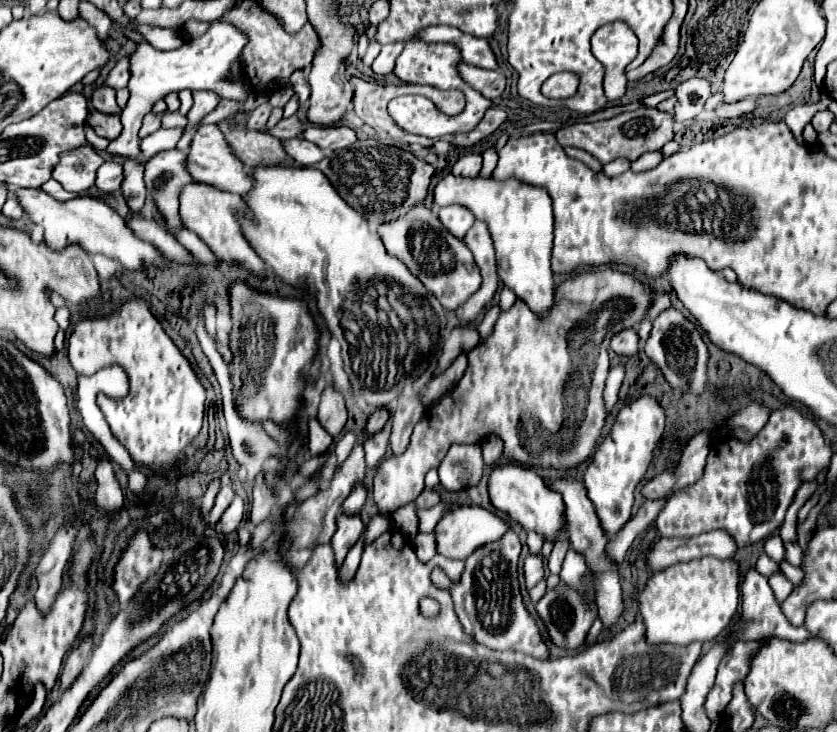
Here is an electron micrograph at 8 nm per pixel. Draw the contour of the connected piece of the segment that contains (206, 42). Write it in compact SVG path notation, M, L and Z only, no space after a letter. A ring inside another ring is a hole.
M214 20L210 22L208 30L192 40L186 40L178 50L162 52L152 48L150 44L142 42L134 50L130 58L130 72L132 78L128 82L130 88L130 100L126 108L122 110L122 132L116 140L110 142L108 154L128 160L128 158L138 158L140 156L140 140L138 140L138 130L142 124L142 118L152 110L152 104L168 92L180 92L184 88L190 90L214 90L222 98L232 98L232 100L246 100L246 94L242 90L242 84L234 82L222 82L222 76L228 74L230 64L240 58L244 46L248 44L248 36L240 32L234 24L228 24L224 20Z

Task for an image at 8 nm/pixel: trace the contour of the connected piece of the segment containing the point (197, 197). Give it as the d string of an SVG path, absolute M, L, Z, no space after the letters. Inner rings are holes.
M192 182L186 184L178 196L180 200L180 220L184 224L184 228L196 232L200 236L200 240L204 240L210 250L214 252L214 256L218 260L226 260L226 262L238 262L244 268L252 270L258 276L266 276L266 266L264 262L256 256L256 252L250 248L250 244L246 242L246 238L240 232L240 224L234 216L236 210L244 210L244 202L240 200L238 194L230 194L218 188L212 188L210 184L204 182Z

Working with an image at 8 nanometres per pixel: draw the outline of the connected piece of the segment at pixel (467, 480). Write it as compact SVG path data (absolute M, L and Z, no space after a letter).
M478 444L453 445L438 468L440 484L448 491L476 486L482 478L482 472L484 462Z

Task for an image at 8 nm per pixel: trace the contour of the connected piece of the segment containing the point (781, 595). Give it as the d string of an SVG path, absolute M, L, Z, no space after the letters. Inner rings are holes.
M772 574L768 582L770 582L770 586L772 586L772 590L774 590L774 596L776 596L778 602L786 600L788 594L792 592L792 588L794 588L794 586L786 580L786 576L780 576L780 574Z

